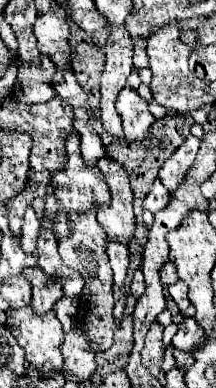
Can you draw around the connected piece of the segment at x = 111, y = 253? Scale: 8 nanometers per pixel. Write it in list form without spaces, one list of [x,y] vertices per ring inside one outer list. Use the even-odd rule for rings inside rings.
[[[110,241],[106,243],[106,253],[110,257],[110,265],[114,269],[114,299],[116,299],[116,307],[114,307],[114,317],[116,321],[122,319],[124,315],[124,305],[126,305],[126,293],[124,293],[124,279],[126,279],[126,271],[128,271],[128,247],[122,245],[120,241]]]

